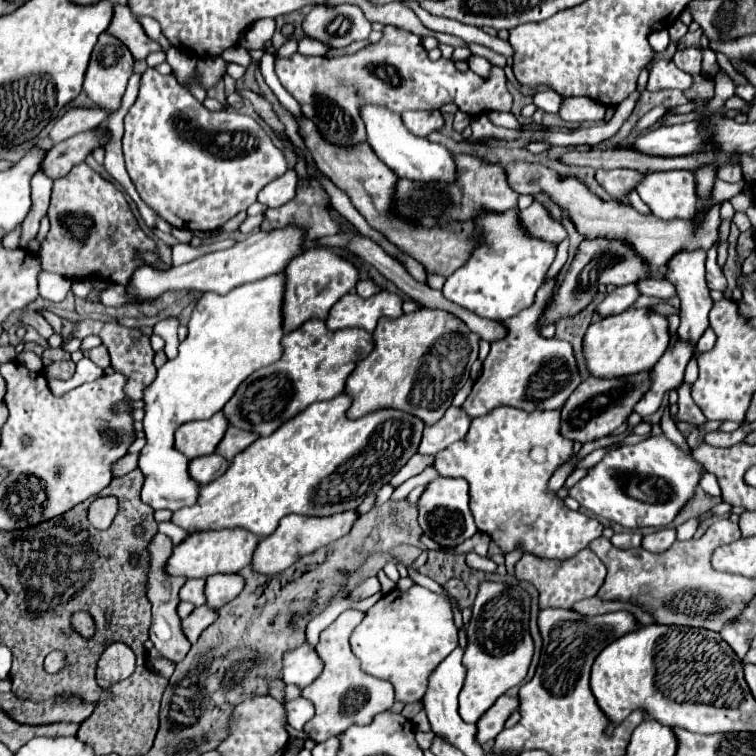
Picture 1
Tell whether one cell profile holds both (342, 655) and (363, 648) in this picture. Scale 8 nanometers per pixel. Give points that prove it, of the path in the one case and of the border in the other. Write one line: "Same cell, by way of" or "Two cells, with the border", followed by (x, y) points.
Two cells, with the border (365, 613), (361, 624), (351, 635), (351, 649), (357, 656), (357, 659), (359, 659), (361, 669), (365, 673), (377, 679), (387, 680)

